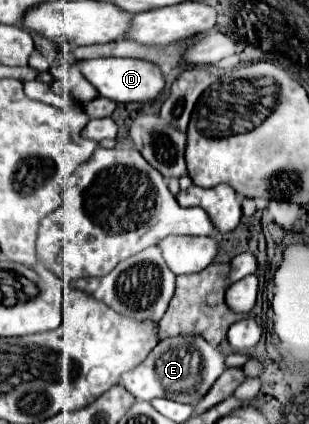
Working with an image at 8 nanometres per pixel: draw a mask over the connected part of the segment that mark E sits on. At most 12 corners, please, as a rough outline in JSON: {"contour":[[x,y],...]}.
{"contour":[[197,335],[161,339],[119,383],[195,407],[227,369]]}

